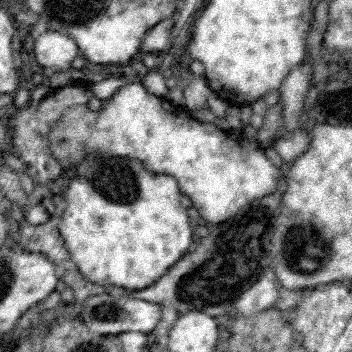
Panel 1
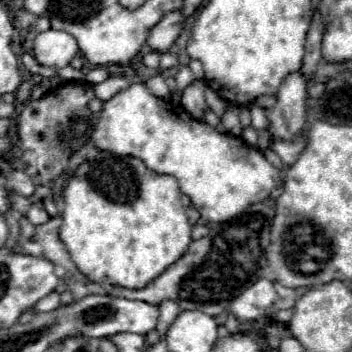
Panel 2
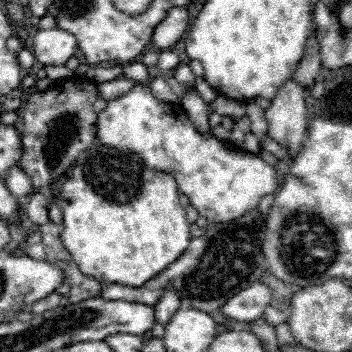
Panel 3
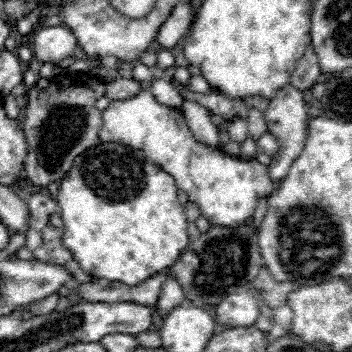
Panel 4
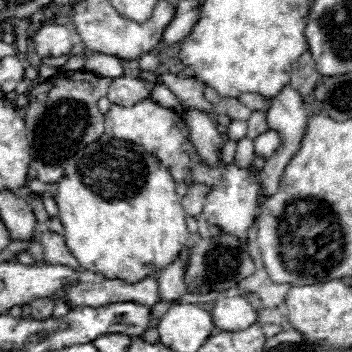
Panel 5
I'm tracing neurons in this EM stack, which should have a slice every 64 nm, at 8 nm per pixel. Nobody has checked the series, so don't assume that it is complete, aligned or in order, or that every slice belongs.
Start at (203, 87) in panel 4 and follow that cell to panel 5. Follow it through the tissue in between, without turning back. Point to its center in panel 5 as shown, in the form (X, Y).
(189, 91)

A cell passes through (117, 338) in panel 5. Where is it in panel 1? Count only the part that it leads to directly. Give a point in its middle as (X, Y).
(135, 343)

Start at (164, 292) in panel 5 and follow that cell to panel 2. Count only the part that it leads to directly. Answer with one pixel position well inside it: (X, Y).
(169, 310)

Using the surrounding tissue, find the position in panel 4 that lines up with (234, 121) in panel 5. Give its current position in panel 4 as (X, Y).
(234, 121)

